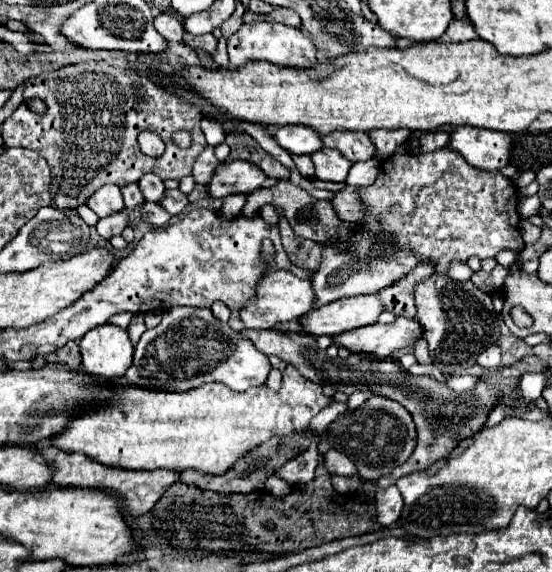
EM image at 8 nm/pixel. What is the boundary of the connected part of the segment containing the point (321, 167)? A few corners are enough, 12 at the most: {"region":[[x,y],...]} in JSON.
{"region":[[329,147],[311,159],[315,177],[343,183],[353,165]]}

